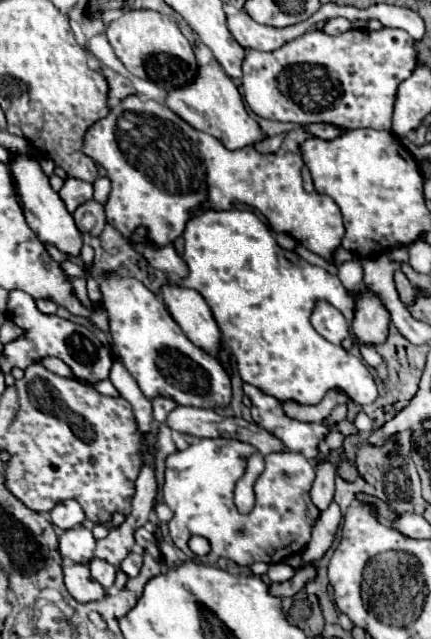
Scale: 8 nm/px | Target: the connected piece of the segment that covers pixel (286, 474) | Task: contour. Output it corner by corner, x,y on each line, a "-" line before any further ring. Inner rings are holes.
201,439
193,445
189,445
185,451
177,451
167,457
167,467
165,467
165,485
163,485
163,501
173,509
173,519
169,521
169,533
173,543
187,555
193,557
195,561
201,561
205,565
215,565
221,557
227,557
235,561
237,565
253,565
255,561
265,561
265,563
281,563
293,553
301,553
311,539
311,529
315,519
319,517
319,509
311,503
309,489
315,479
315,469
313,465
299,453
271,453
265,457
265,471
259,475
255,483
255,507
249,515
241,515
233,503
233,487
237,479
245,473
247,459
255,453
257,449
253,445
235,441
235,439
-
191,535
201,535
211,541
211,553
205,557
197,557
189,551
187,541

